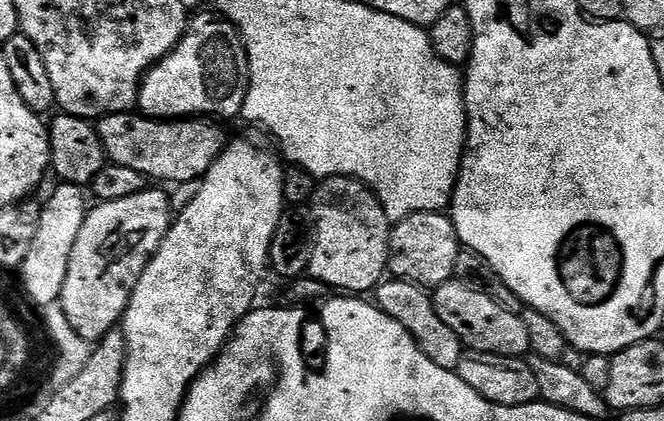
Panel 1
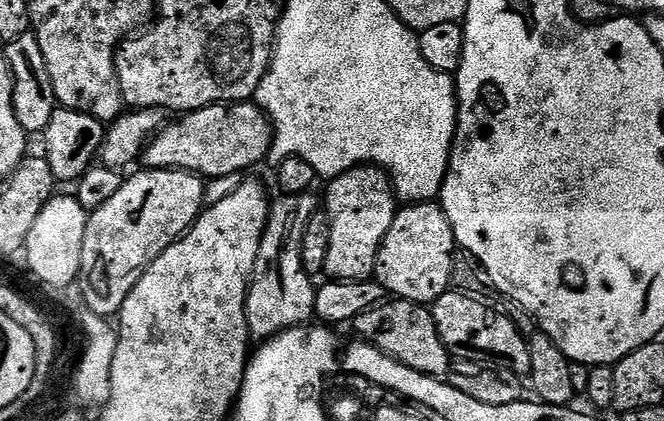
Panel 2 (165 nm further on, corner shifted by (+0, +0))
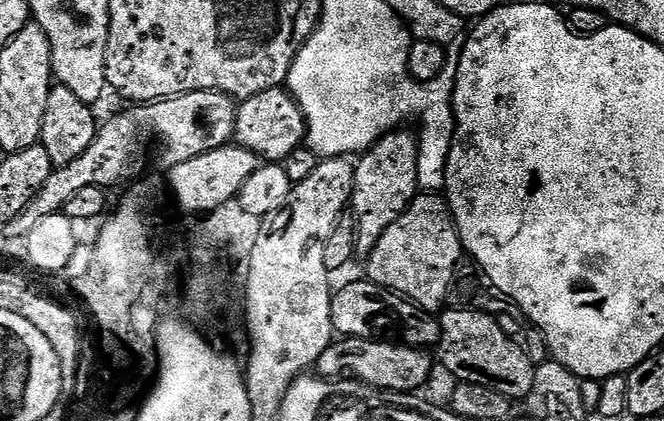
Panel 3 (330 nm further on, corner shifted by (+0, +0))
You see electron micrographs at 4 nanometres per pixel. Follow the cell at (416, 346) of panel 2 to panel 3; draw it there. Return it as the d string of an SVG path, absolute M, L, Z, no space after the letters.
M350 336L347 338L340 338L333 342L329 348L324 351L322 354L322 358L318 358L318 362L314 366L315 371L319 373L321 377L324 378L333 378L332 376L348 376L347 378L351 378L352 380L360 380L367 386L369 389L372 390L383 390L386 392L410 392L413 394L419 393L418 390L420 387L423 386L424 383L427 382L428 379L432 376L432 360L434 364L434 356L431 351L427 348L415 348L414 346L410 346L409 344L402 344L399 342L393 342L391 339L388 338L377 338L375 340L363 340L362 338L358 338L357 336Z

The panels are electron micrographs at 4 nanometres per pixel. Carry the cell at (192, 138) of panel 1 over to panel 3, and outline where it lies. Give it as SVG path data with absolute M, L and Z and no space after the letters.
M281 86L270 90L262 90L262 94L254 94L249 100L245 100L239 105L236 113L234 140L239 147L250 150L253 154L259 156L261 161L283 162L292 151L305 143L307 131L308 123L304 121L303 110L287 87Z

